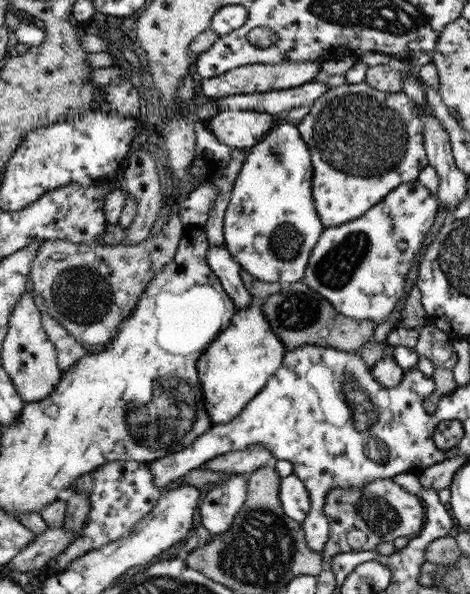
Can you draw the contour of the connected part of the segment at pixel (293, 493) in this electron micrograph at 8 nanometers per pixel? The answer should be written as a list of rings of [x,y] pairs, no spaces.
[[[295,474],[280,479],[279,497],[285,513],[291,519],[303,523],[311,510],[311,499]]]

